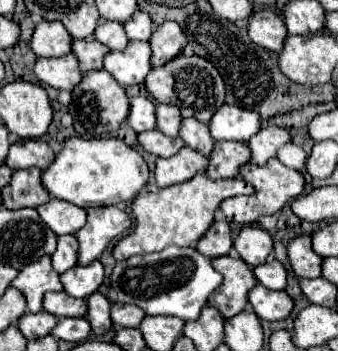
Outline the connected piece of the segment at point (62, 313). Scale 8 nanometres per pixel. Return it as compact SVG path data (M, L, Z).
M51 291L43 299L43 309L53 313L55 317L85 317L87 315L87 301L75 299L65 291Z

